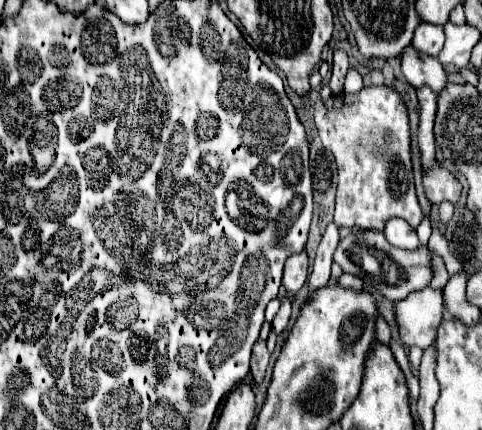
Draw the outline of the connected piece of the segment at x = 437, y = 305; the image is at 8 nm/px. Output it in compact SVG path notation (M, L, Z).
M424 288L396 302L400 342L408 348L418 346L422 350L434 344L436 328L442 322L442 312L444 312L442 290Z

